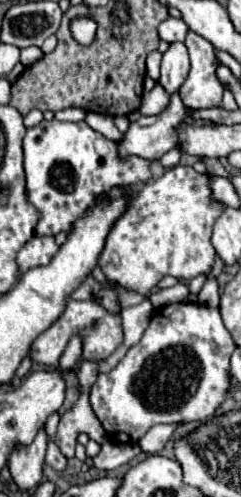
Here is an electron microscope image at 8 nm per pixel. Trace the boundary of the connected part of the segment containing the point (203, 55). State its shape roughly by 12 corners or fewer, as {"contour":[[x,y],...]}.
{"contour":[[189,31],[191,71],[179,89],[187,107],[219,107],[215,49]]}

